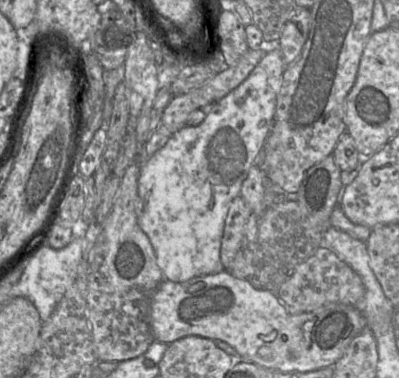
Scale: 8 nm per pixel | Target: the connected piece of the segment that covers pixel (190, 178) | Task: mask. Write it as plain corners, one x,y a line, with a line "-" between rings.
276,48
267,52
250,75
238,87
229,92
221,100
214,103
210,108
199,108
207,110
207,116
201,124
197,126
186,125
181,130
174,133
163,148
151,157
144,157
142,160
138,179
139,214
137,215
137,219
140,228
148,236
153,246
157,264
165,280
181,283
197,277
216,274
224,270
220,259
220,250
226,217
233,199
241,195
242,184
247,178
250,168
257,164
262,148
273,128
277,95
282,85
284,69
285,62
281,50

